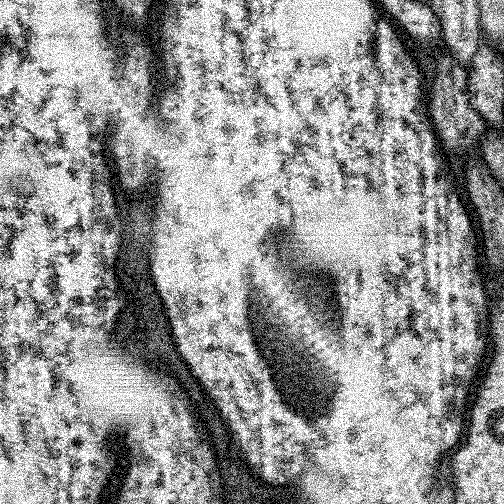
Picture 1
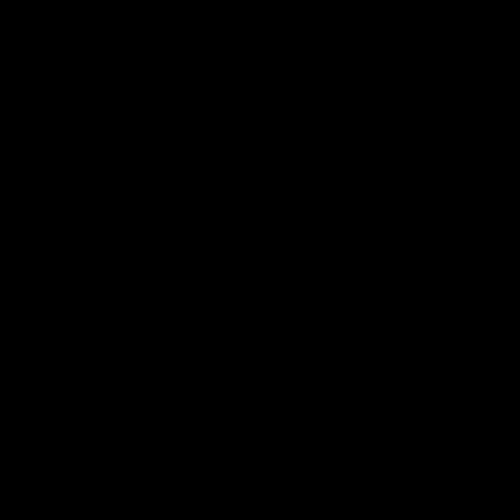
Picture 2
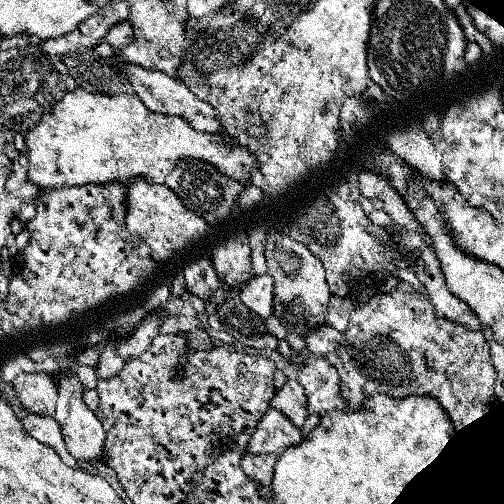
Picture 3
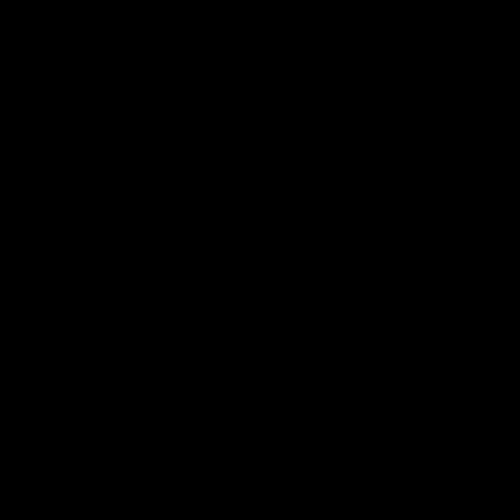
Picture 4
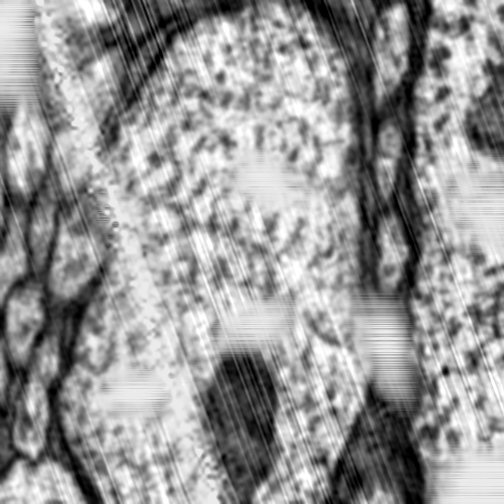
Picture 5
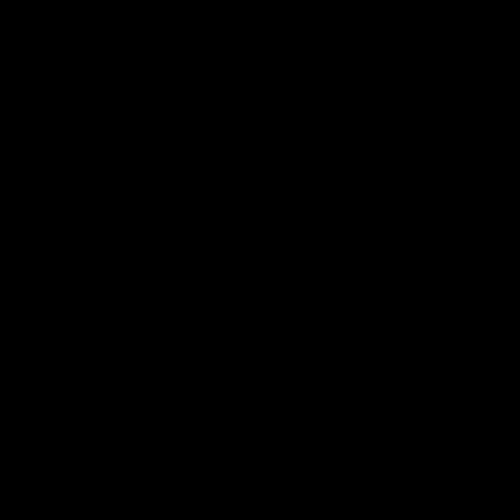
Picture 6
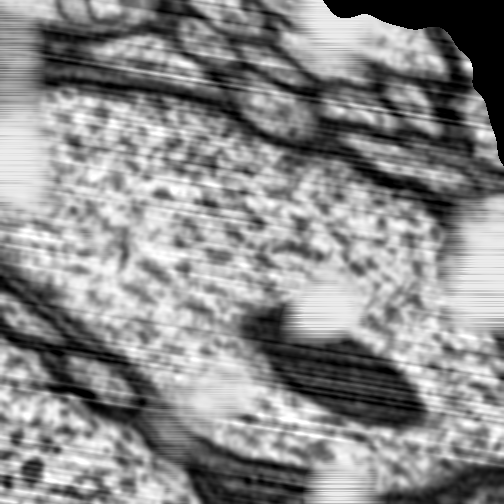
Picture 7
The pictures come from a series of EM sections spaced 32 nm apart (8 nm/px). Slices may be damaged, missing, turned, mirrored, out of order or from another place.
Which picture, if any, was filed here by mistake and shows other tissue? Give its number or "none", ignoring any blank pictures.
3

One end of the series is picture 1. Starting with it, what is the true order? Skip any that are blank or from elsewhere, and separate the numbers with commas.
1, 7, 5

